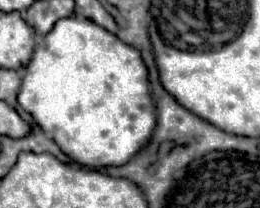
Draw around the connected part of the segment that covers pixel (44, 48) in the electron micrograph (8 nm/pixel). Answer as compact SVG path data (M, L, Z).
M75 16L59 20L37 44L17 102L71 160L89 168L123 166L155 130L155 106L141 52L99 24Z

